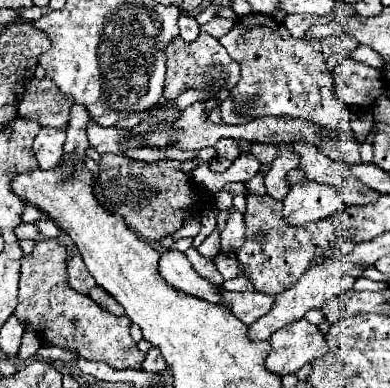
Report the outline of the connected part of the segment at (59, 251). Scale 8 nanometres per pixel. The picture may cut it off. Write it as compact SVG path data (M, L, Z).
M58 239L38 241L32 255L22 257L16 317L50 345L72 347L80 357L102 361L114 369L142 369L144 353L130 337L130 319L126 315L108 315L102 307L96 307L88 295L76 293L68 285L66 257L66 245Z

